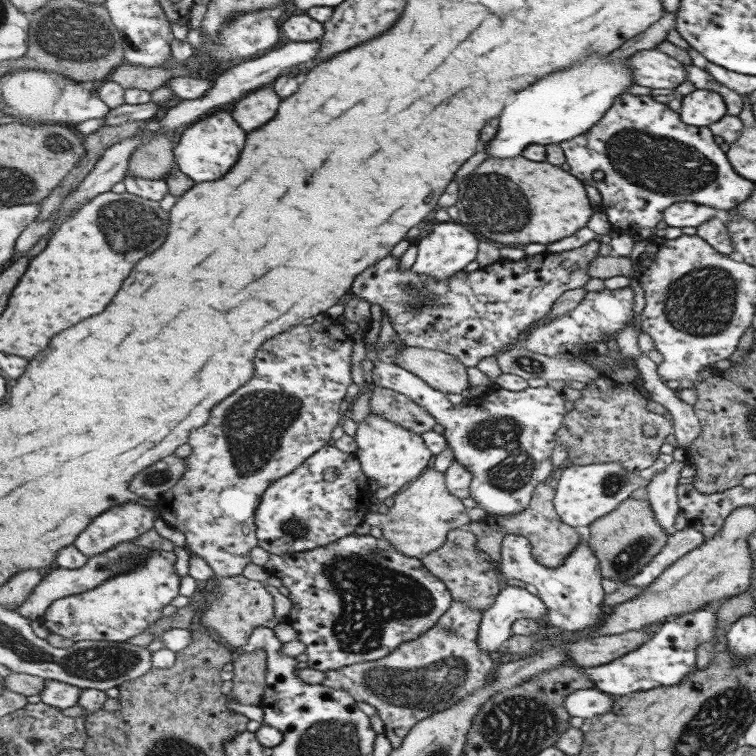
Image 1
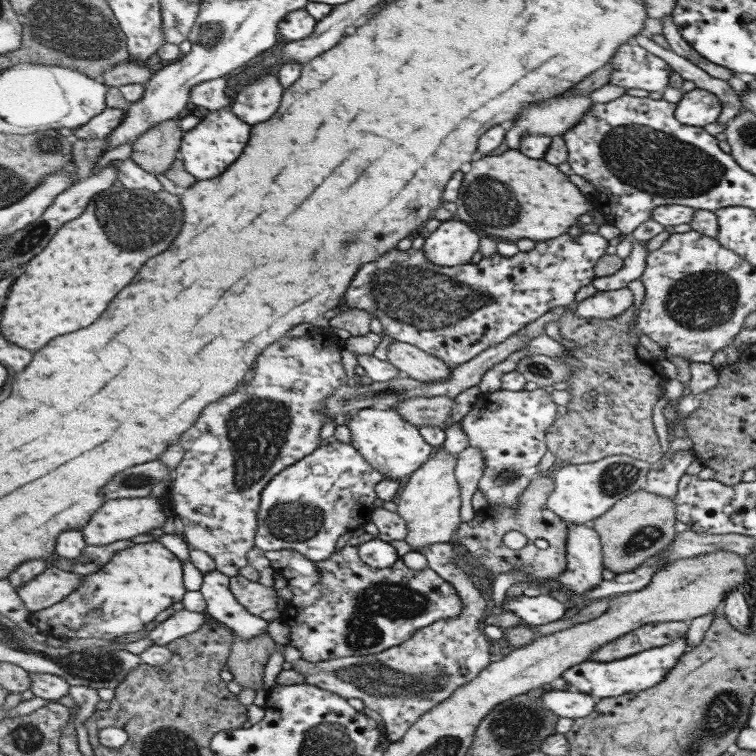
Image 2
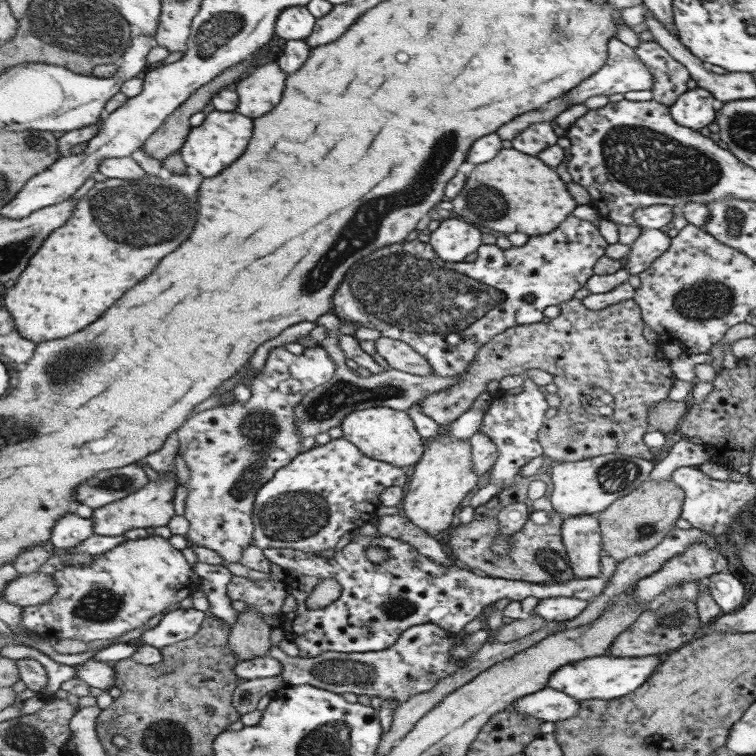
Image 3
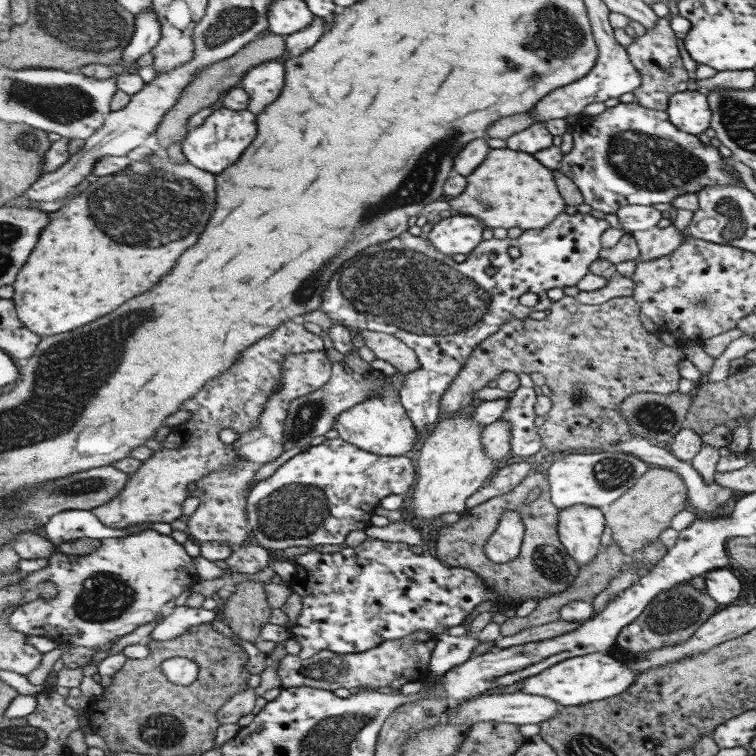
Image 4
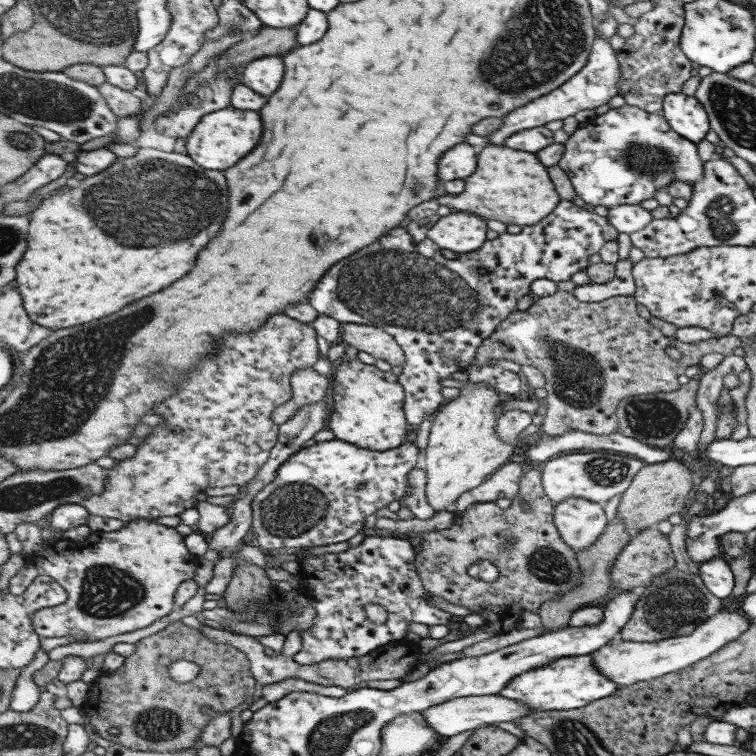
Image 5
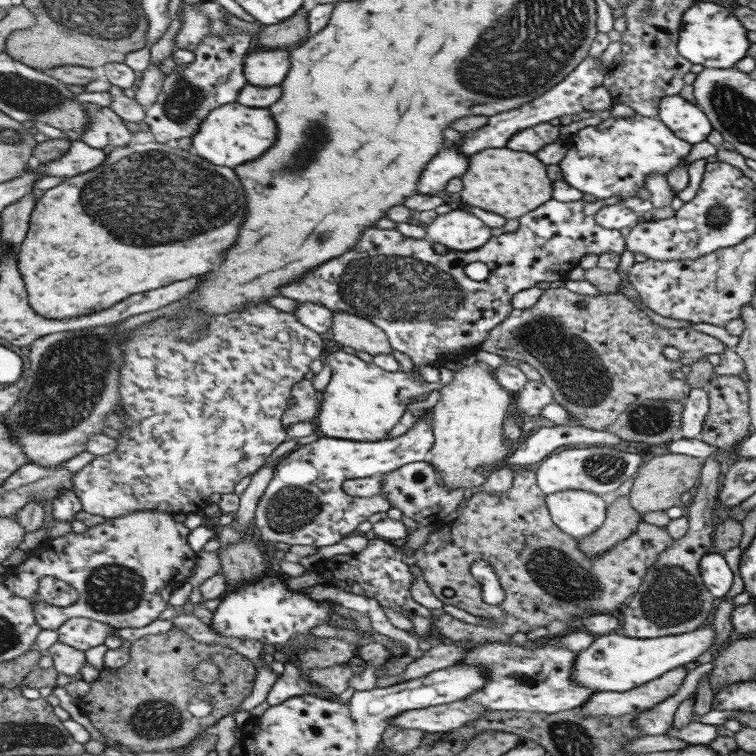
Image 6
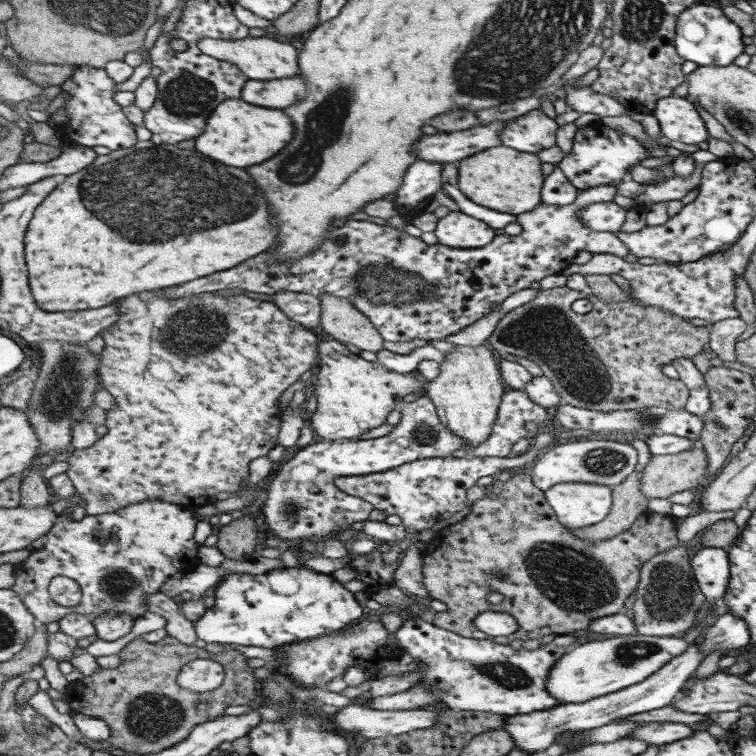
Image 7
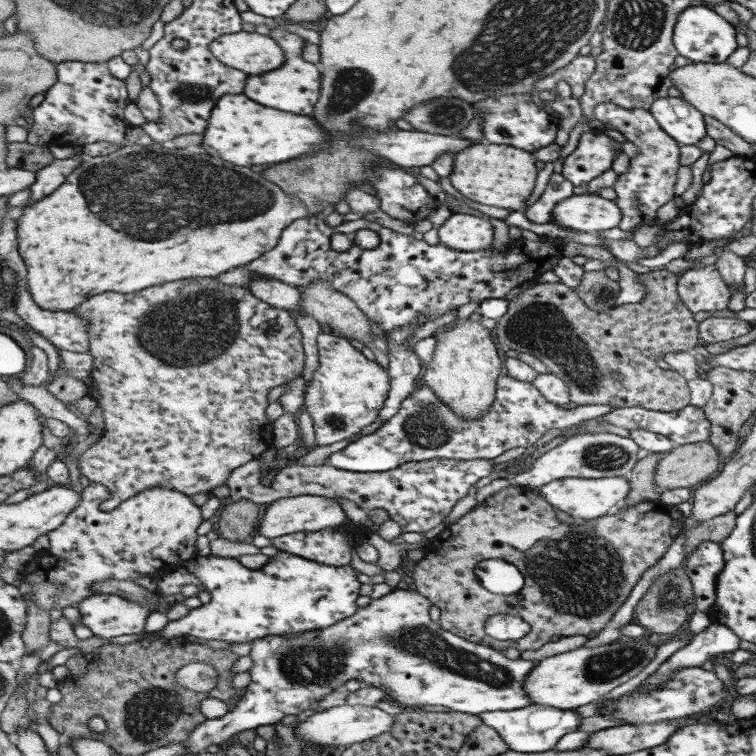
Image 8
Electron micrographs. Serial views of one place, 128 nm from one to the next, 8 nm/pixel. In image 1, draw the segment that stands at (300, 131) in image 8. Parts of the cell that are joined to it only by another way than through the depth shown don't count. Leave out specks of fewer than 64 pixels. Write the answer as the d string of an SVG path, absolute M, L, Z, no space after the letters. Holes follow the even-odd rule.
M221 111L213 116L207 116L178 134L177 145L175 146L176 163L194 181L219 180L227 172L231 172L231 168L237 164L237 160L245 148L247 134L235 122L235 118L231 114Z

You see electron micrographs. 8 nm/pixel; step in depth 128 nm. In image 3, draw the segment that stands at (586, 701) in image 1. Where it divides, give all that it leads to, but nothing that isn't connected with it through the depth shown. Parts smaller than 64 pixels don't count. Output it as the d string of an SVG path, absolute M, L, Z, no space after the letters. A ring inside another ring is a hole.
M549 686L538 693L519 698L508 708L541 720L557 722L577 717L581 710L581 701Z

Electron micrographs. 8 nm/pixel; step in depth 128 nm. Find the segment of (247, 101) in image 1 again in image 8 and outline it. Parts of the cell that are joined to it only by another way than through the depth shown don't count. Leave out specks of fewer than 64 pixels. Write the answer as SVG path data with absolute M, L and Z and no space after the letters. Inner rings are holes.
M255 31L225 34L211 43L211 50L220 62L253 76L277 70L288 60L278 39Z

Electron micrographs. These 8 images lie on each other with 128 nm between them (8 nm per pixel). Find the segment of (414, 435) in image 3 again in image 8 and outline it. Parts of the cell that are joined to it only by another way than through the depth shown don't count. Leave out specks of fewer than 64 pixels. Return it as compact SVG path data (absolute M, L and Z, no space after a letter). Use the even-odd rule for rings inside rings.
M322 333L318 337L318 347L320 350L320 365L313 374L313 380L308 384L305 393L306 405L305 411L312 418L315 430L316 445L333 444L345 438L351 438L359 434L365 426L373 424L379 414L384 410L386 401L390 398L391 379L388 368L383 368L379 362L365 358L361 350L353 347L345 337L330 333Z

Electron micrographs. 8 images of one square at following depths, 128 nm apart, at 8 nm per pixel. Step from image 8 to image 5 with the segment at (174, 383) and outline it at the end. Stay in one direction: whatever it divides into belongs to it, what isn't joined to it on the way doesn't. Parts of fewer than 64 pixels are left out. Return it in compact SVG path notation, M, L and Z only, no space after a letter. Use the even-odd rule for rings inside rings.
M285 313L275 316L275 318L270 318L266 326L263 329L253 333L243 333L239 336L229 336L225 346L221 348L219 354L215 354L217 358L211 358L209 362L205 362L203 366L199 366L191 378L181 378L181 388L179 388L179 394L175 394L173 398L169 398L167 402L159 404L154 410L151 411L153 414L157 414L163 418L163 422L157 426L153 426L151 434L148 434L143 438L143 442L137 448L137 454L133 458L127 458L127 460L120 460L117 462L113 468L107 470L109 473L109 480L107 480L107 490L103 494L95 494L91 498L87 498L83 504L85 508L89 510L91 514L96 514L97 516L102 516L103 518L117 518L124 523L139 520L139 518L161 518L161 516L178 516L183 514L185 510L189 508L196 508L198 502L194 500L195 494L205 493L207 488L223 488L223 486L241 486L249 480L258 476L259 470L267 464L270 460L270 454L275 448L275 445L279 442L279 431L280 425L274 420L274 412L279 406L282 406L285 402L289 402L294 397L291 377L294 376L295 371L299 369L305 369L309 367L317 360L319 360L319 342L317 342L318 332L309 323L303 323L300 317L287 315Z

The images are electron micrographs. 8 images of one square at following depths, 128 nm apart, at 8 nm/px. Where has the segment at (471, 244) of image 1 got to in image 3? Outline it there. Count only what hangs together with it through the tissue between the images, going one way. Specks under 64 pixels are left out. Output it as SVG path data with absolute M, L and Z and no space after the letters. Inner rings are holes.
M456 215L441 221L429 236L435 252L446 262L464 262L484 243L479 227Z

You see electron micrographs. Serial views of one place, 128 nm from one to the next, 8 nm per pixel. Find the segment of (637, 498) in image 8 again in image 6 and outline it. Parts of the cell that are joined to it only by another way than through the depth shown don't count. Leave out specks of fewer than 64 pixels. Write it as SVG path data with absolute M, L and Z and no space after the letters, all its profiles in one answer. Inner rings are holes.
M619 496L609 506L606 524L590 537L582 539L579 547L586 555L597 558L603 552L613 549L619 542L631 536L641 518L642 515L635 512L635 508L631 508L629 496Z

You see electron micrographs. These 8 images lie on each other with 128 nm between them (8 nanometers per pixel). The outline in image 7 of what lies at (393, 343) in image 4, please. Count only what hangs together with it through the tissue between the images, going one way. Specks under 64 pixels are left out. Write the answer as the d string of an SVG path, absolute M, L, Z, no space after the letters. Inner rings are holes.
M330 295L319 298L322 301L322 328L334 340L374 353L385 350L385 340L379 330L348 299Z

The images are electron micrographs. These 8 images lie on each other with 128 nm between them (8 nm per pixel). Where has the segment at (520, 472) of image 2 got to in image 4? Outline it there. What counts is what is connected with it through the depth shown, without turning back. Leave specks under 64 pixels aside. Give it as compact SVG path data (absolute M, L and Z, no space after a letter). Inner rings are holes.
M517 374L521 384L518 390L509 397L509 406L501 415L500 420L505 420L511 424L511 454L505 463L520 462L523 458L530 458L537 454L543 446L539 427L535 424L537 412L538 388L535 382L531 380L529 374Z

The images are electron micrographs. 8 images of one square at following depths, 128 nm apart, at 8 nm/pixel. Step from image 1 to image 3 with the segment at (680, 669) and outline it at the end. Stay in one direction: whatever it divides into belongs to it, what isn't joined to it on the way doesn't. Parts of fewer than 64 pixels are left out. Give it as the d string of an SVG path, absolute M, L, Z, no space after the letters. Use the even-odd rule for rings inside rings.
M611 654L583 658L571 664L561 666L551 677L550 687L567 693L579 701L585 699L613 700L633 693L641 685L645 684L651 674L662 664L664 654L654 654L648 657L615 658Z

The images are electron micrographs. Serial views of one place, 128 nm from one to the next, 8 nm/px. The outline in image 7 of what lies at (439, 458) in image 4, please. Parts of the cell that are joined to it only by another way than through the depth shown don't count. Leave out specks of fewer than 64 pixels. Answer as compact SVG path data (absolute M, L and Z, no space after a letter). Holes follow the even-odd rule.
M487 342L479 346L455 346L454 350L448 352L447 360L440 364L439 375L428 382L426 394L435 404L440 418L447 424L447 430L455 432L459 438L465 440L467 446L481 446L487 442L487 438L494 433L495 422L498 421L500 407L505 397L505 382L502 376L501 362L496 352Z

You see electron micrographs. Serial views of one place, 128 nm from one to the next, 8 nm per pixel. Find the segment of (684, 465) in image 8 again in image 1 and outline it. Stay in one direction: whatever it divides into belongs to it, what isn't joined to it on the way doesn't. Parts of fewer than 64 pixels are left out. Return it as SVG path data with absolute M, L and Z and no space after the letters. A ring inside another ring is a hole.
M628 497L613 513L598 518L590 526L590 548L598 555L602 575L613 580L618 586L641 572L643 566L655 557L663 546L666 546L667 540L669 536L659 526L658 519L655 518L654 511L651 510L647 500L633 500Z

